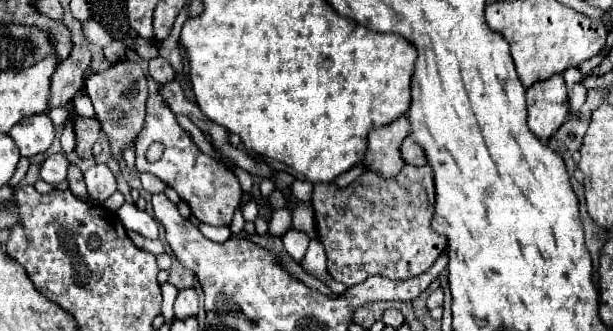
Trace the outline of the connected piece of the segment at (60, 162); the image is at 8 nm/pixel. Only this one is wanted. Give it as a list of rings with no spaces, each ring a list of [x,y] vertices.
[[[64,153],[50,155],[40,165],[40,179],[44,179],[50,185],[56,185],[56,183],[60,183],[60,181],[66,179],[66,171],[68,171],[68,159],[66,159],[66,155]]]

